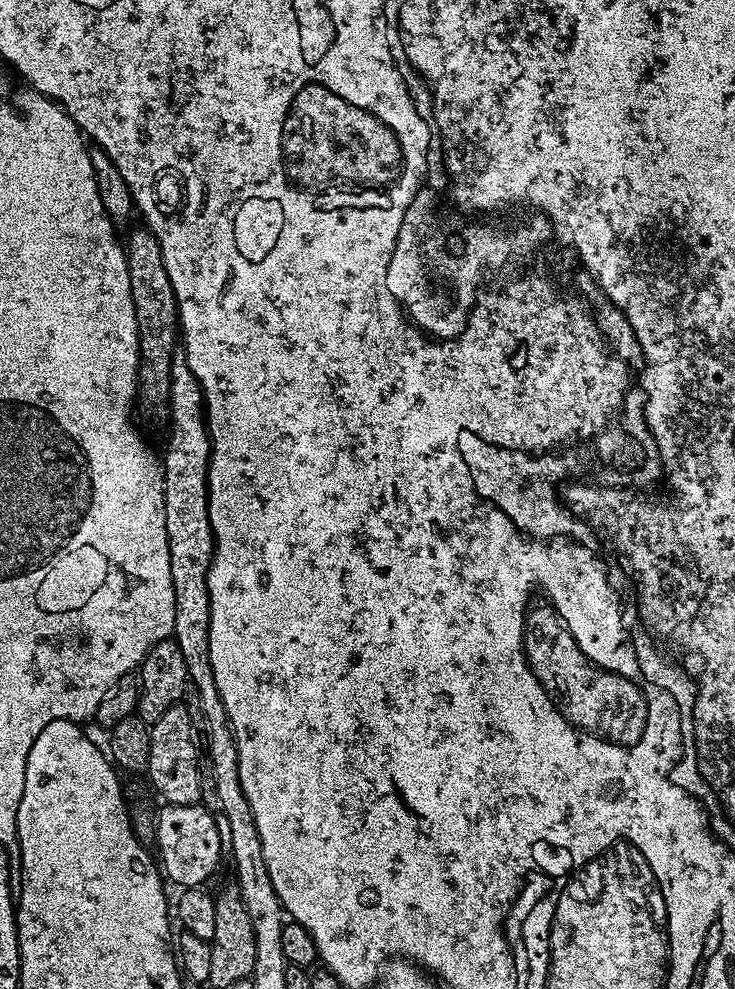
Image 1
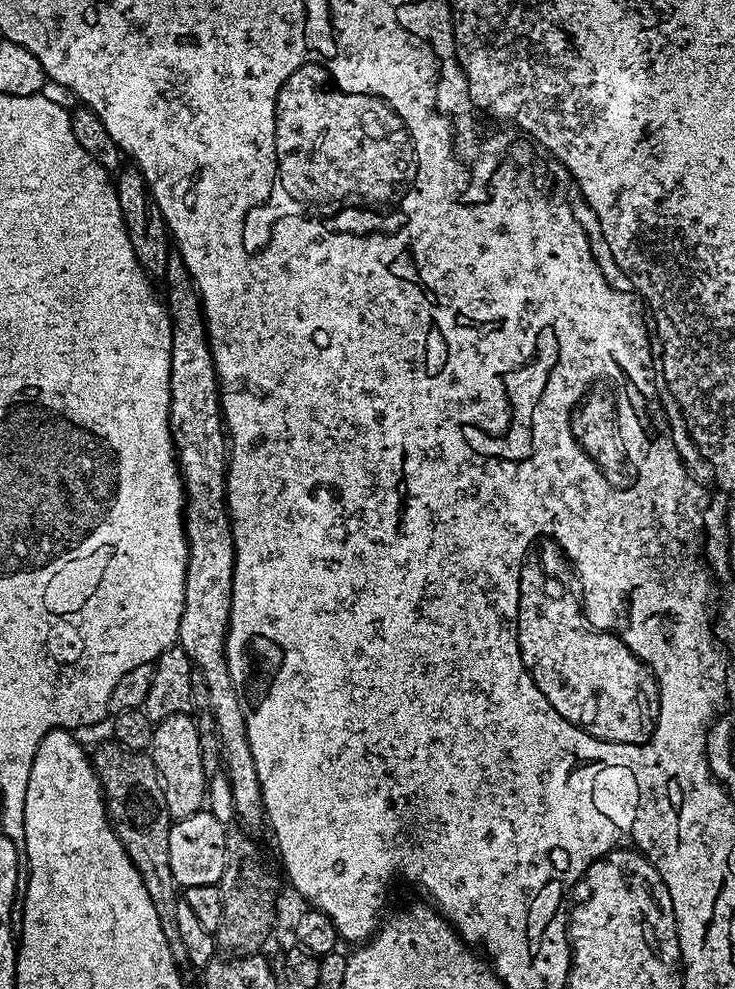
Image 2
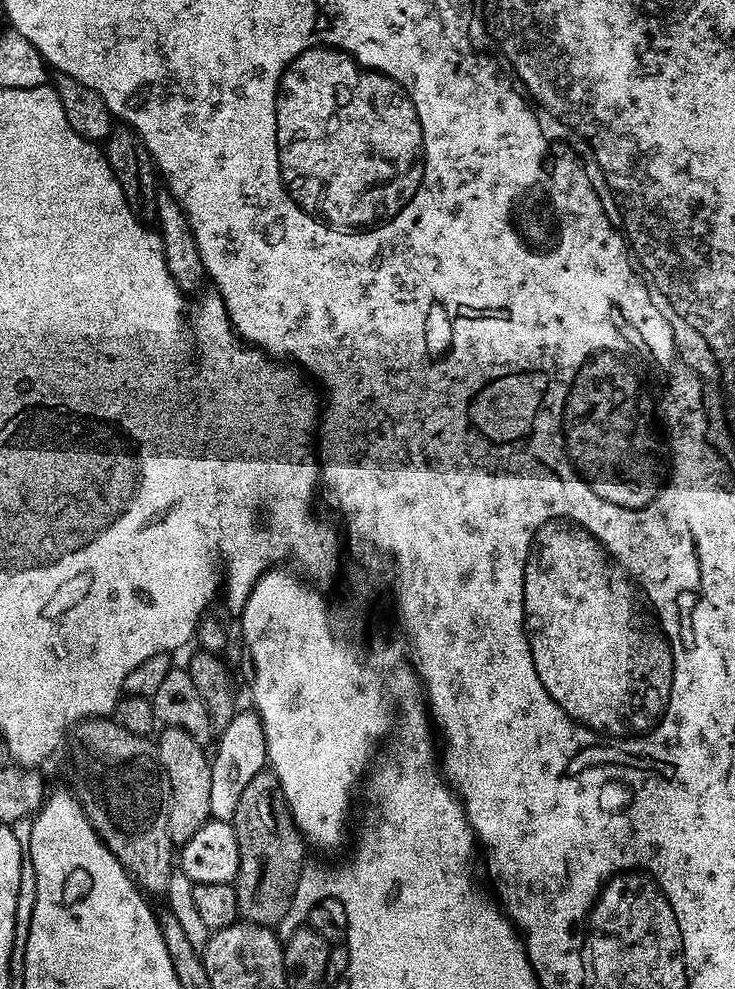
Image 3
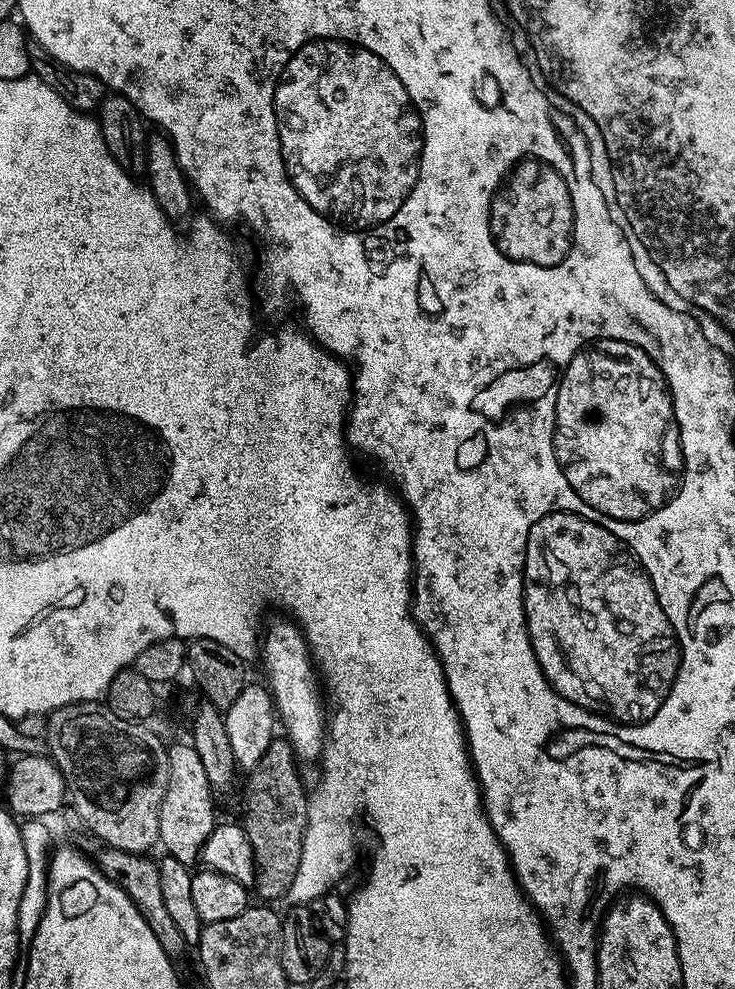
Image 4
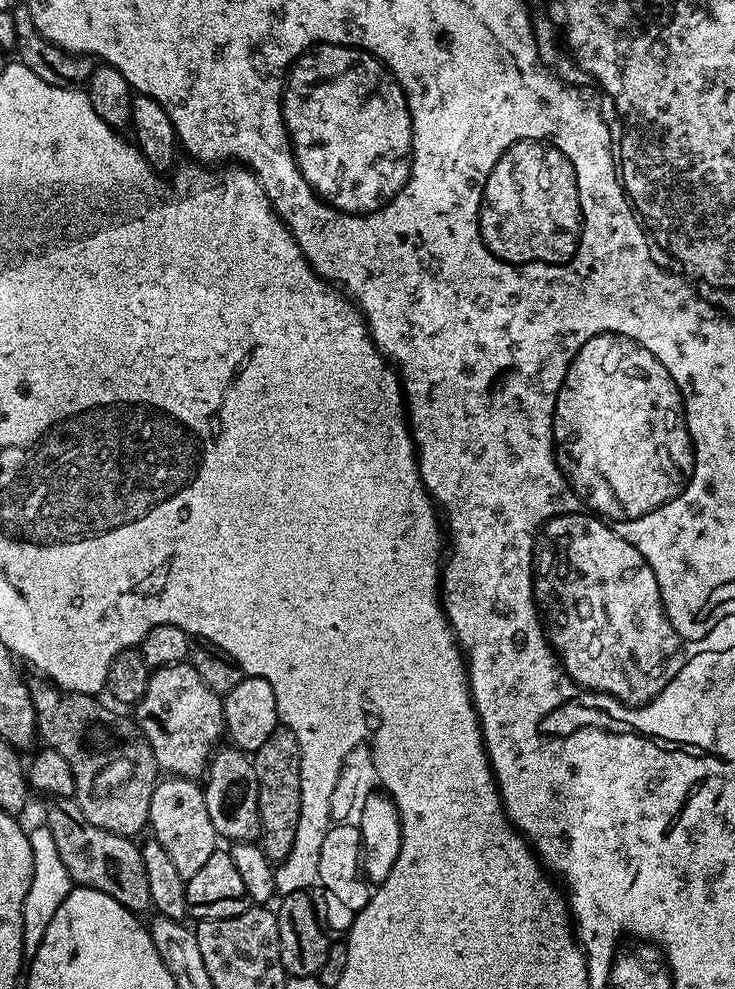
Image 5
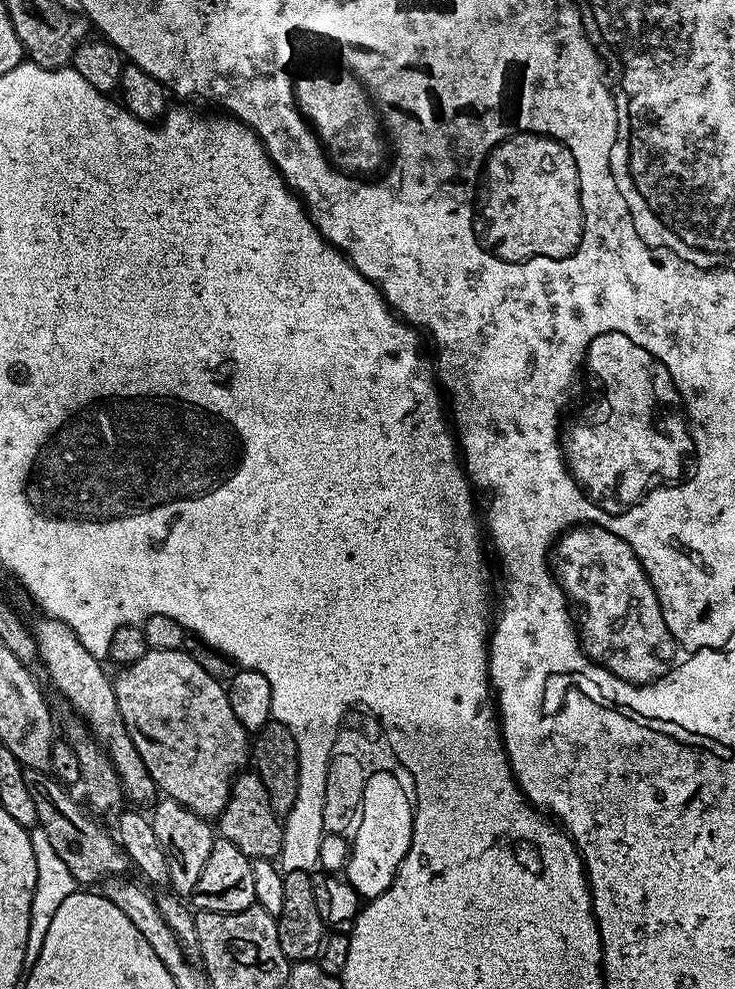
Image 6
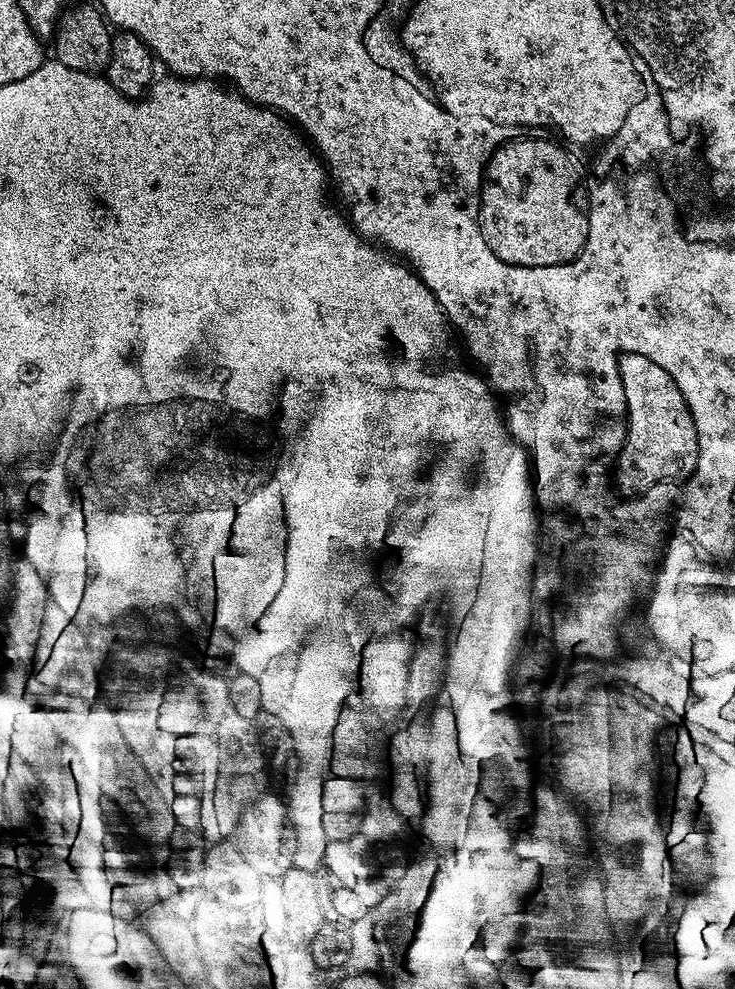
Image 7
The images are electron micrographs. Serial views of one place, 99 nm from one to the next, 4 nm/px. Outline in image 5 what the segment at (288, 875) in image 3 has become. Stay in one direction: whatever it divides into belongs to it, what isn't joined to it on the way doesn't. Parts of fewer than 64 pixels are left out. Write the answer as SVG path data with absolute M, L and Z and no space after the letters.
M279 726L266 742L254 753L258 774L258 810L260 830L258 843L268 859L284 860L294 846L294 834L298 830L298 818L302 810L302 762L298 750L298 738L289 728Z

